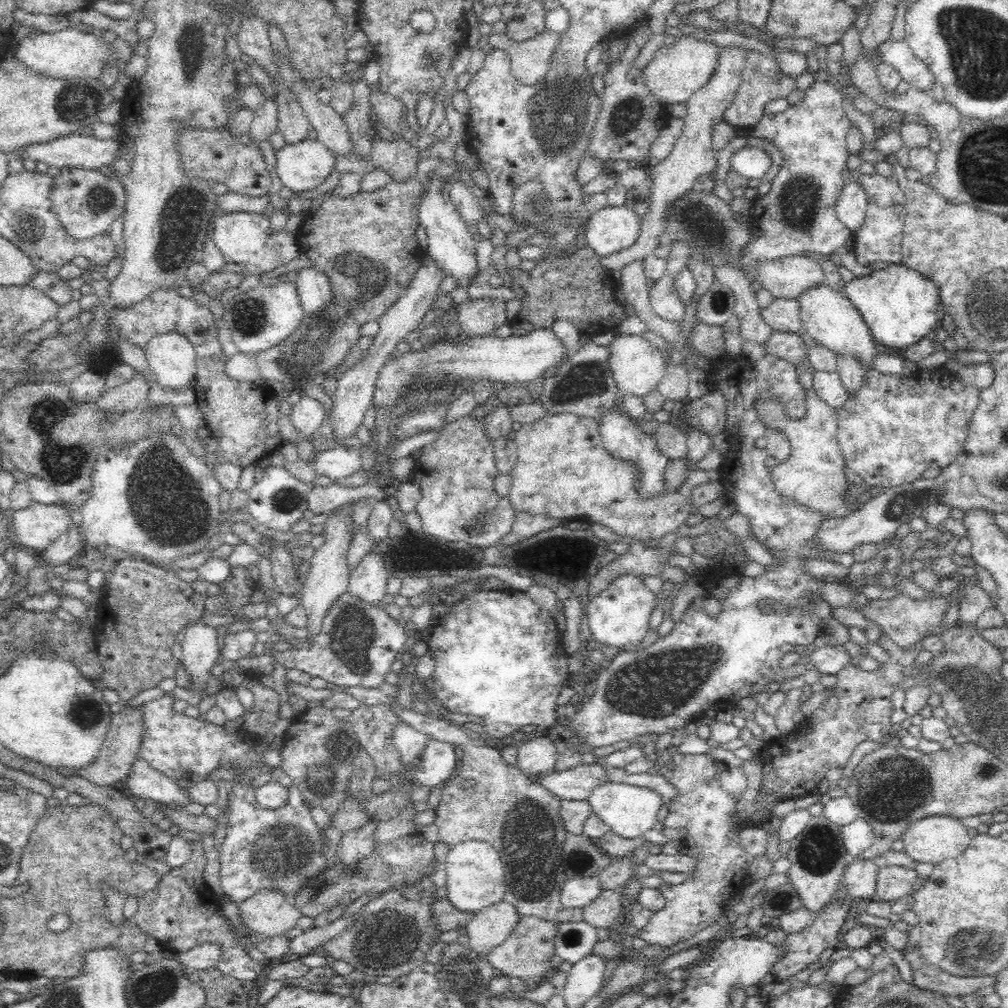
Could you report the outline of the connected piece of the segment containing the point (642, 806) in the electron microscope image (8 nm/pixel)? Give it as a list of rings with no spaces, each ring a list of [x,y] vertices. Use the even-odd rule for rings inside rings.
[[[610,782],[592,790],[587,798],[592,812],[618,836],[634,839],[643,836],[658,822],[658,812],[665,805],[663,798],[648,788],[628,785],[622,782]]]

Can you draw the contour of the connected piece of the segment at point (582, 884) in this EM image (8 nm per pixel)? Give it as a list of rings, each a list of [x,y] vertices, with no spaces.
[[[597,875],[569,878],[561,890],[561,908],[582,909],[588,906],[603,890]]]

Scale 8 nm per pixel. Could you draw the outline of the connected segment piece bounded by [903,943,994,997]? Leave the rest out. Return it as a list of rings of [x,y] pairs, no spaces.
[[[907,943],[903,955],[912,967],[914,986],[941,995],[963,996],[978,989],[994,986],[994,976],[958,977],[930,964],[919,951]]]

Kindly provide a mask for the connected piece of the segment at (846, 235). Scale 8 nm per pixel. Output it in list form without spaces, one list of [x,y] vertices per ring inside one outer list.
[[[832,79],[815,83],[805,91],[803,101],[798,105],[789,107],[779,115],[764,115],[756,126],[749,129],[748,136],[764,138],[777,146],[783,158],[783,165],[772,184],[771,191],[765,196],[758,195],[751,201],[750,218],[751,227],[757,227],[761,236],[753,236],[748,247],[743,251],[741,266],[752,272],[756,264],[764,260],[778,260],[790,256],[806,255],[808,252],[829,258],[836,252],[836,248],[844,247],[847,240],[852,239],[852,233],[845,228],[836,215],[836,204],[846,180],[841,176],[846,168],[846,160],[850,156],[847,149],[847,136],[853,123],[846,117],[842,109],[843,94]]]

